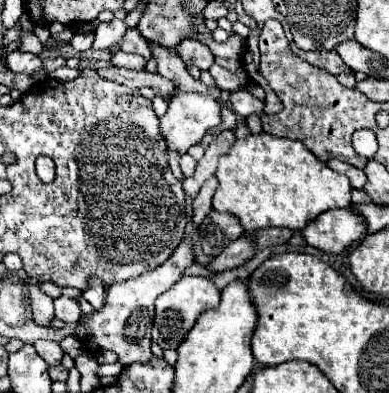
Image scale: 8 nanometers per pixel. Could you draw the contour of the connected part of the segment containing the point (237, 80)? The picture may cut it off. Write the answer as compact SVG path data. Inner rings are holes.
M217 63L211 65L209 73L215 77L215 83L219 89L227 89L227 91L235 91L235 89L241 89L241 87L247 87L249 85L249 75L245 73L245 69L239 65L239 69L235 71L229 71Z

